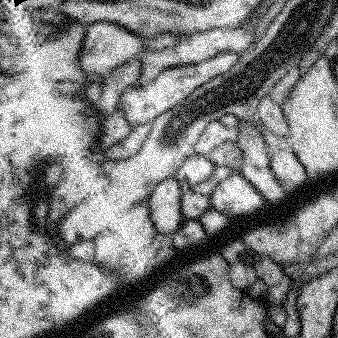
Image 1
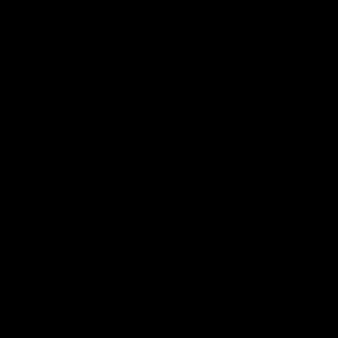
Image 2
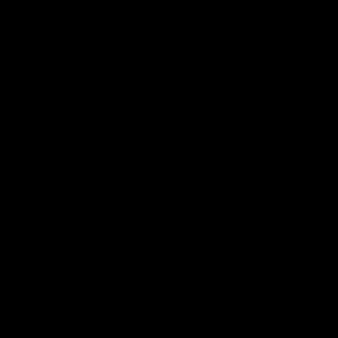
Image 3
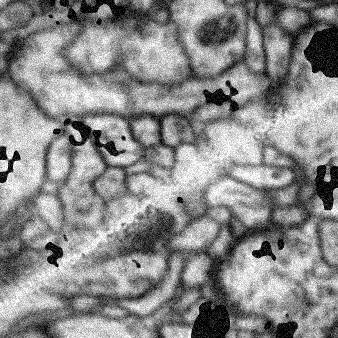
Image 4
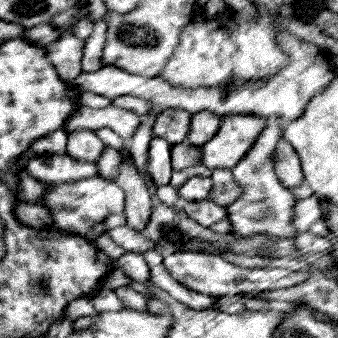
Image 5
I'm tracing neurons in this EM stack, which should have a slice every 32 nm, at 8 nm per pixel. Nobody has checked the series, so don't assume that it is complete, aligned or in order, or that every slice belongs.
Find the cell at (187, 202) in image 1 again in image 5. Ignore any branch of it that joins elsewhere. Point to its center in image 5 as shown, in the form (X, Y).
(183, 156)

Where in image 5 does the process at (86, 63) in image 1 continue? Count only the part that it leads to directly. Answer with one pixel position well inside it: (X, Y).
(129, 331)

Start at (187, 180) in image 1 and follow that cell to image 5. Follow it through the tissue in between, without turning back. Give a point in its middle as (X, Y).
(195, 189)

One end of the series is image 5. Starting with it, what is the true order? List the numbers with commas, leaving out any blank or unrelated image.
5, 4, 1

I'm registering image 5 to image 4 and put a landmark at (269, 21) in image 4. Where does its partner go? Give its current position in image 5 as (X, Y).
(75, 32)

